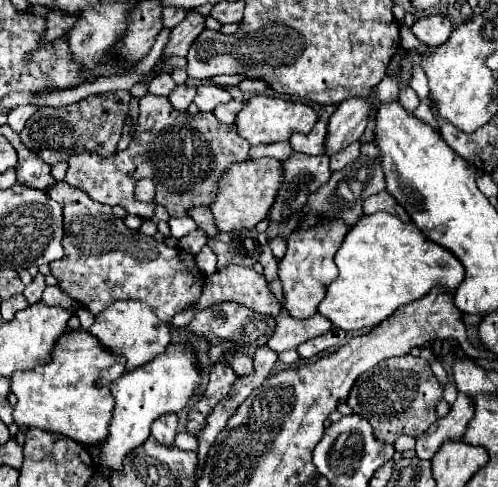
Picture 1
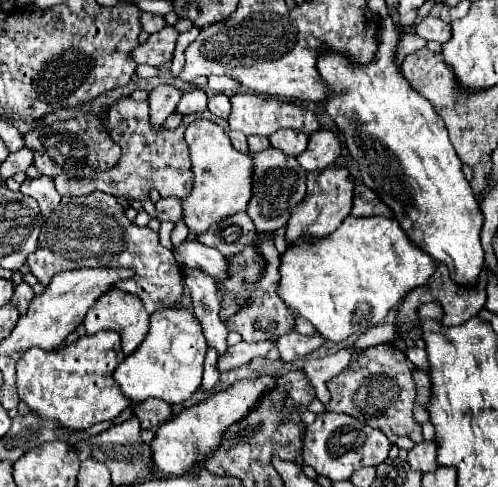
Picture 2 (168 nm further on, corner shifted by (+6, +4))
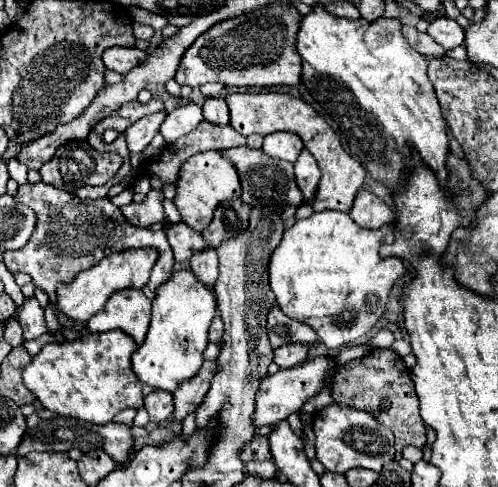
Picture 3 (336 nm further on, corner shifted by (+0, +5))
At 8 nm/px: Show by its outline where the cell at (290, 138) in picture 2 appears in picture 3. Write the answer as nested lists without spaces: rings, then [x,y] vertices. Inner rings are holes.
[[[278,131],[278,133],[270,133],[264,137],[262,149],[270,157],[278,157],[278,159],[294,163],[298,159],[300,151],[304,149],[304,143],[300,141],[300,137],[296,137],[296,133]]]

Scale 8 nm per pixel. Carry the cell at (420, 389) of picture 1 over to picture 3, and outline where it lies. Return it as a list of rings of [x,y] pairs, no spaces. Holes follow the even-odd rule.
[[[372,349],[368,355],[348,361],[332,381],[332,395],[336,403],[372,413],[380,425],[392,429],[398,451],[402,451],[406,445],[426,445],[426,429],[420,417],[410,371],[404,367],[402,357],[392,349]]]

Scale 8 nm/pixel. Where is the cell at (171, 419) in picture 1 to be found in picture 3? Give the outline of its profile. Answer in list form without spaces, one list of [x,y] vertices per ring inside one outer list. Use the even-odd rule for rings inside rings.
[[[152,391],[150,395],[144,397],[144,409],[150,415],[150,423],[154,425],[162,425],[164,421],[168,421],[174,413],[174,403],[172,403],[172,395],[166,391]]]

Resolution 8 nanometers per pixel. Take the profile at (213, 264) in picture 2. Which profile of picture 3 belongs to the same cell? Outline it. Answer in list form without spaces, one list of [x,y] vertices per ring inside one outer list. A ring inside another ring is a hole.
[[[166,223],[164,229],[166,229],[166,235],[168,235],[168,243],[170,243],[172,251],[174,251],[174,259],[178,263],[190,261],[192,253],[208,247],[206,241],[200,237],[200,233],[196,233],[194,229],[190,229],[184,223],[178,223],[178,225]]]

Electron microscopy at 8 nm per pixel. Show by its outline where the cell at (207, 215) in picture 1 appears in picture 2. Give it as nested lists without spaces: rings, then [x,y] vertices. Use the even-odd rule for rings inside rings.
[[[160,198],[156,204],[156,218],[170,220],[170,222],[180,222],[182,220],[182,204],[178,198]]]

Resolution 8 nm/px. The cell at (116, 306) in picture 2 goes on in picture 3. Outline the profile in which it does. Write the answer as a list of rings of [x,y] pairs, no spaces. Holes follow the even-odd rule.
[[[124,289],[114,293],[104,309],[88,321],[88,329],[92,333],[104,333],[112,329],[120,329],[128,333],[136,345],[140,345],[148,333],[150,325],[150,301],[138,289]]]

